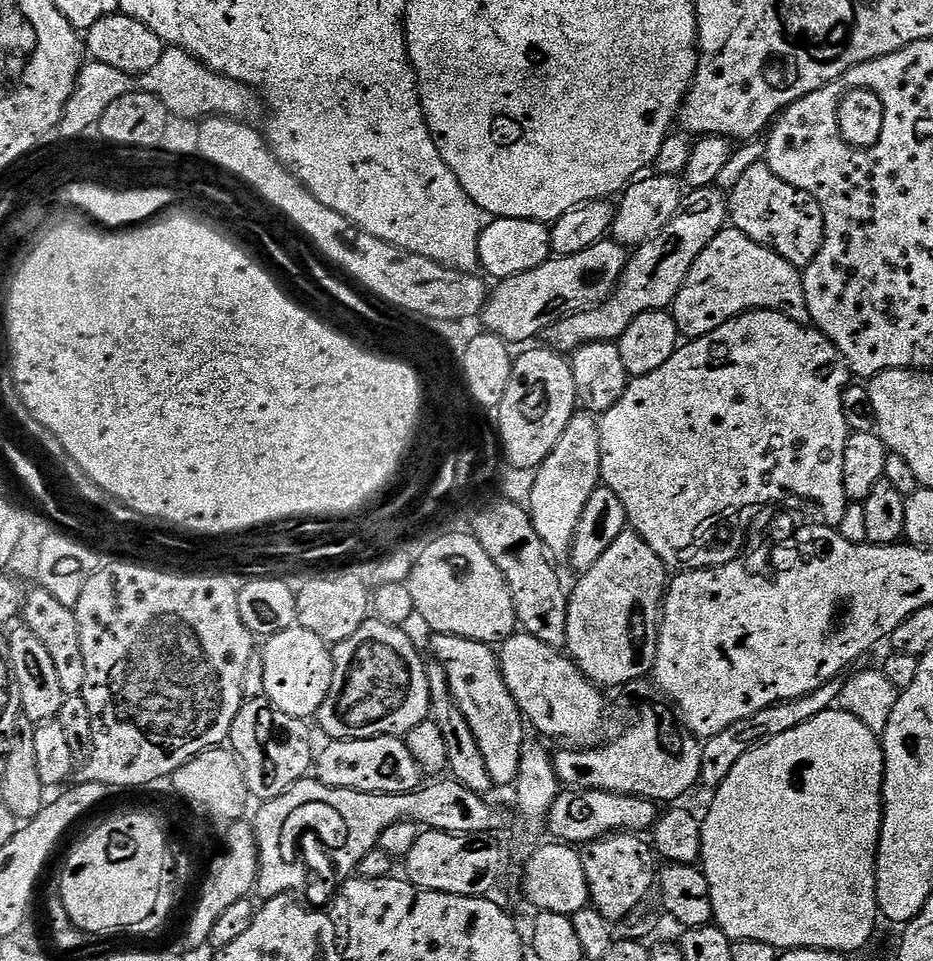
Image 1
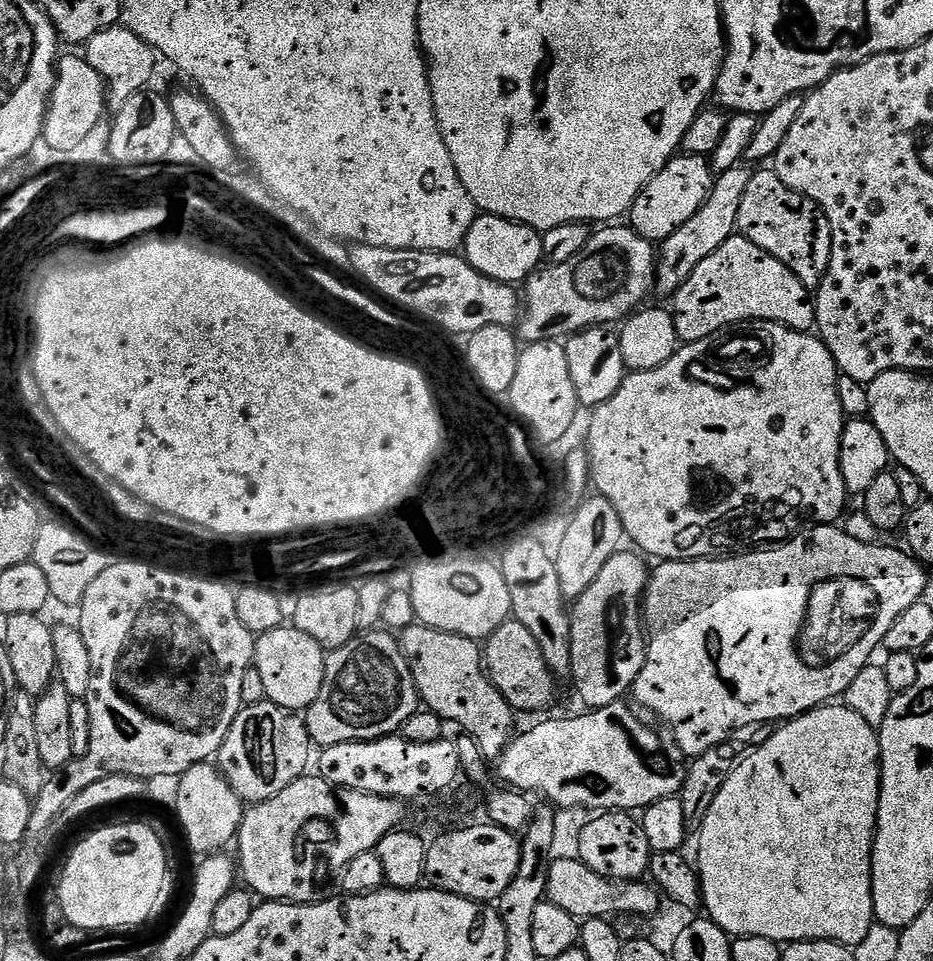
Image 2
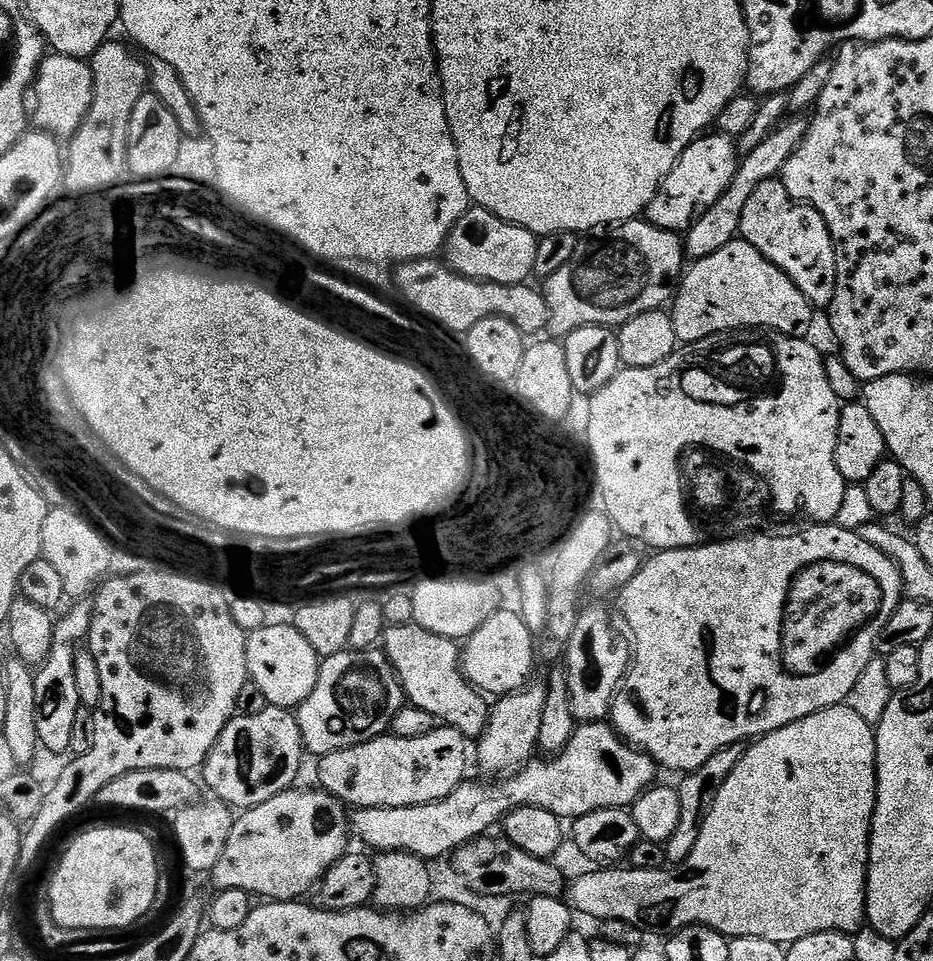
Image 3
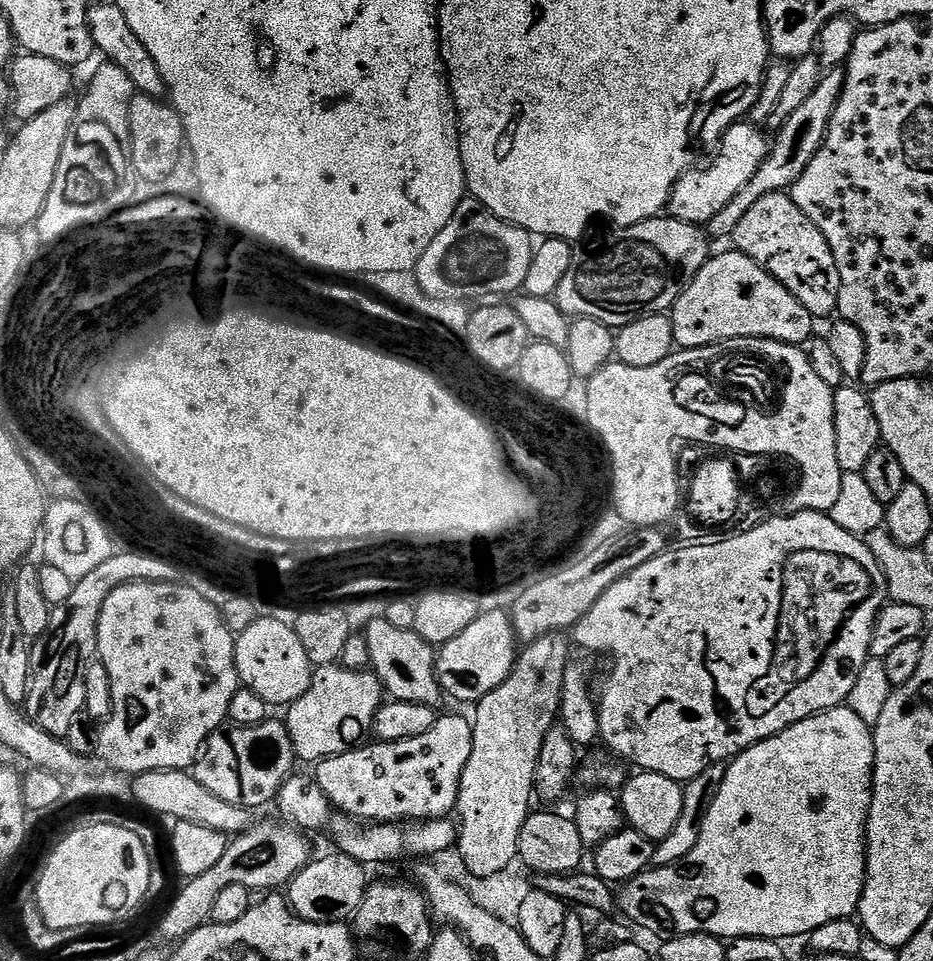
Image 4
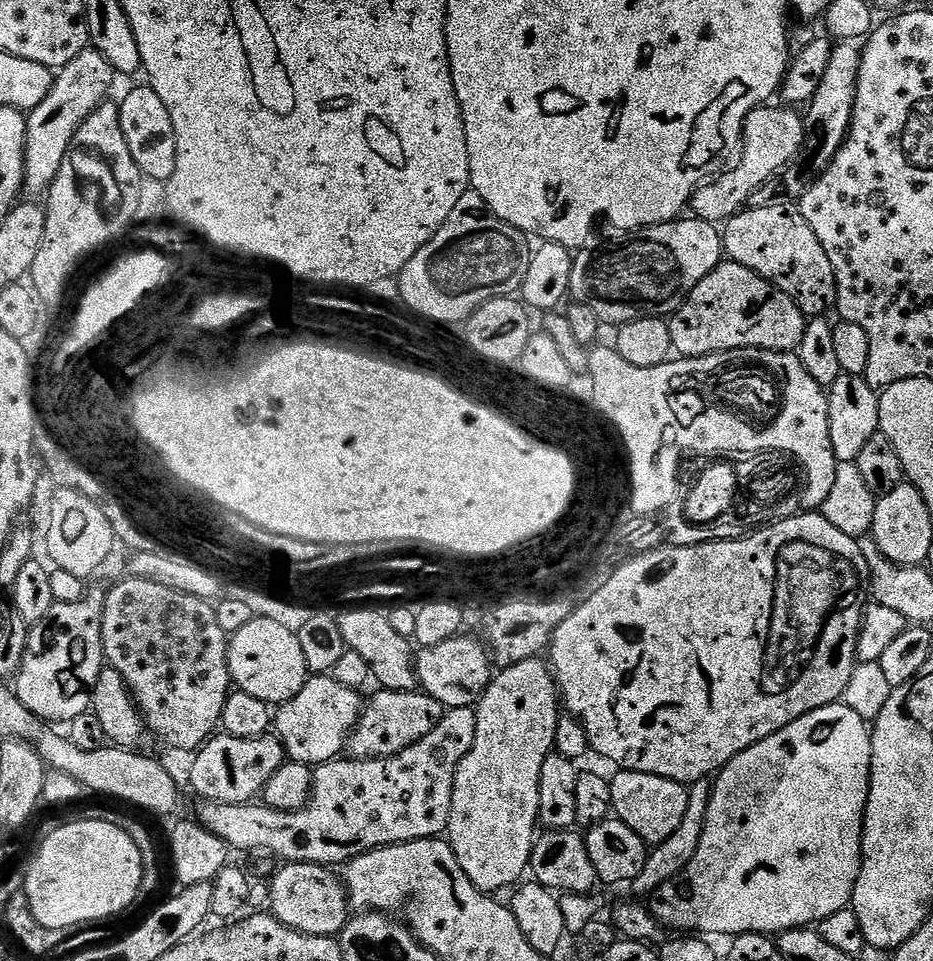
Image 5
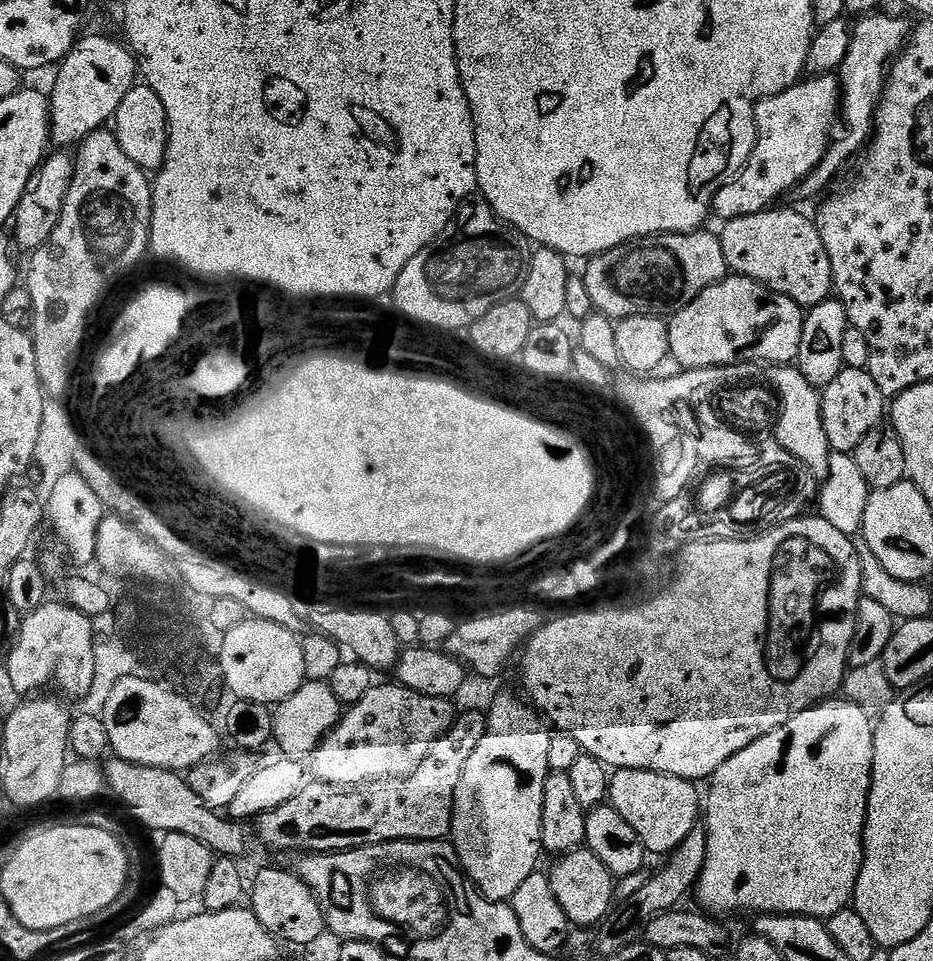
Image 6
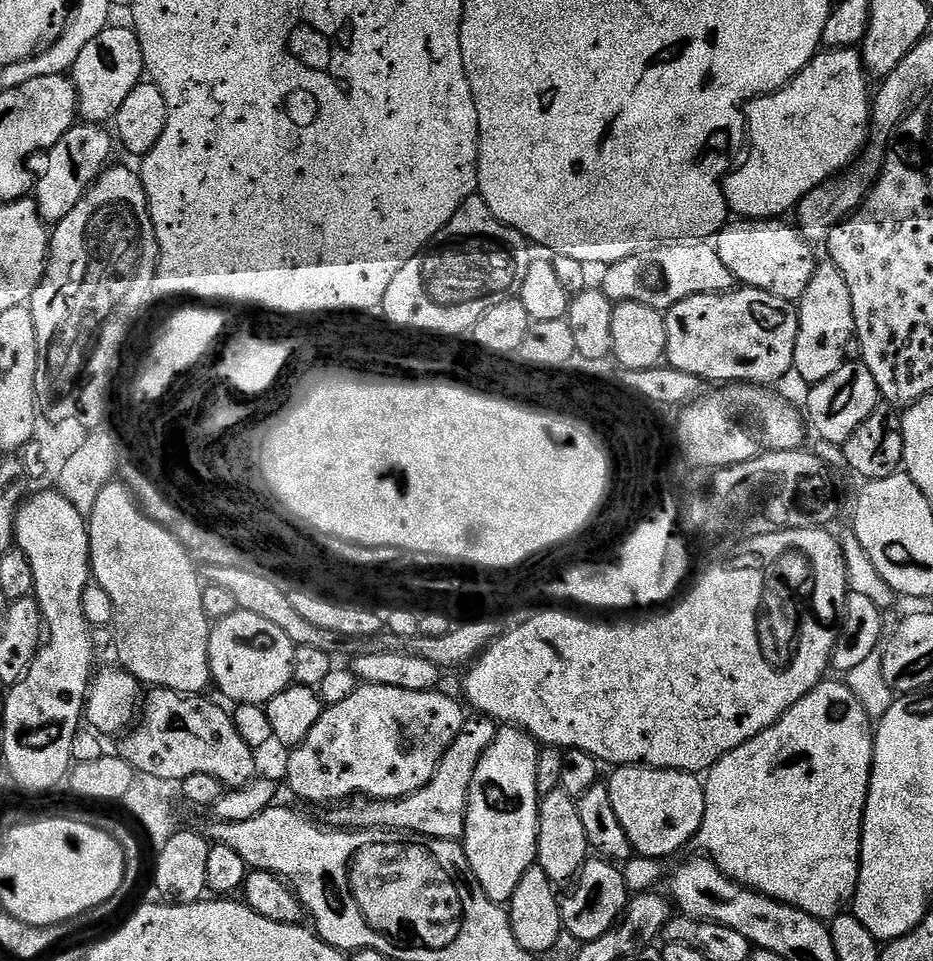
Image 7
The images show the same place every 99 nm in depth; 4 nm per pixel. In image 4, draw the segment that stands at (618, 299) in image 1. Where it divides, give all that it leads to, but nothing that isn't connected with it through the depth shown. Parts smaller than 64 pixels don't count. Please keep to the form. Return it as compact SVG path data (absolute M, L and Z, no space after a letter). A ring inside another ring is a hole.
M843 67L825 71L814 89L814 94L810 94L806 103L794 114L790 114L790 118L786 118L784 125L775 133L776 140L774 136L769 154L758 168L758 174L754 174L754 178L750 178L750 182L746 182L746 186L738 190L738 195L721 212L714 214L714 218L706 226L709 237L731 237L732 232L738 230L738 222L742 222L742 218L749 212L750 206L758 202L758 198L791 189L792 184L802 178L806 166L814 162L814 156L824 145L836 103L844 89L844 71Z

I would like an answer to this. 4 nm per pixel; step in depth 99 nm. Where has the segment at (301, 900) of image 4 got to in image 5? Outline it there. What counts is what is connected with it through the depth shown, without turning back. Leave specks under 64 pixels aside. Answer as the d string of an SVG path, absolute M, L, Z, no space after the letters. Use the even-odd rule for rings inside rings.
M285 863L272 876L268 900L272 903L271 915L277 916L286 927L307 936L339 937L350 919L348 892L344 881L331 867L322 864Z

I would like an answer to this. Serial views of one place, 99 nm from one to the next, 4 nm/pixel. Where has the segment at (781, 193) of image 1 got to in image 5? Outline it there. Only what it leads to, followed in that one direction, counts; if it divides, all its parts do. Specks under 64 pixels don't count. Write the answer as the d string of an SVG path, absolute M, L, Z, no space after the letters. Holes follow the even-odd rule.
M773 202L761 208L747 207L727 221L722 228L725 257L766 278L775 288L794 298L805 317L824 318L836 307L836 275L818 234L802 218L799 207L787 208Z

